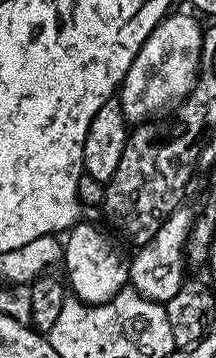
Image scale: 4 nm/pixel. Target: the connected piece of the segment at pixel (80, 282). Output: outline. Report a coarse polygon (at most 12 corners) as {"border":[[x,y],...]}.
{"border":[[86,221],[65,235],[64,278],[87,306],[129,283],[129,257]]}

